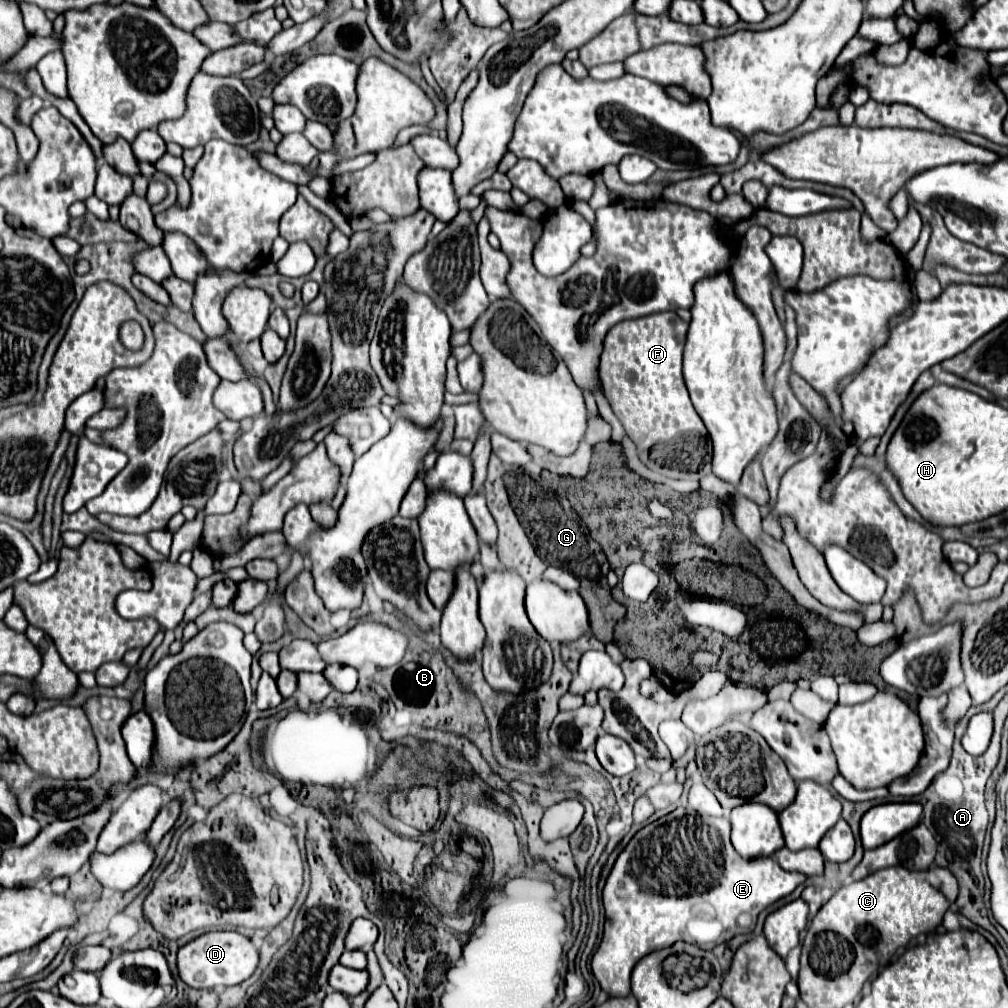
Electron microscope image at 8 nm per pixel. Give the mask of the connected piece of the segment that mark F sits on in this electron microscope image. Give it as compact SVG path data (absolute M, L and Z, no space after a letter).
M663 311L621 321L609 329L603 341L599 363L603 391L643 463L649 463L649 449L657 443L677 439L691 431L707 435L681 375L687 327L689 325L677 317L675 311Z

